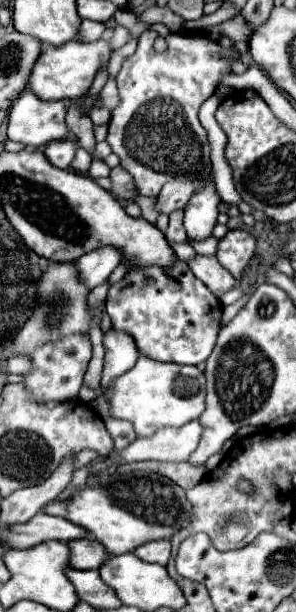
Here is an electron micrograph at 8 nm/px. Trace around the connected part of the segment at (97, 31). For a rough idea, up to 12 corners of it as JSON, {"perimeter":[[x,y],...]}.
{"perimeter":[[82,20],[76,40],[94,42],[102,38],[106,26]]}

